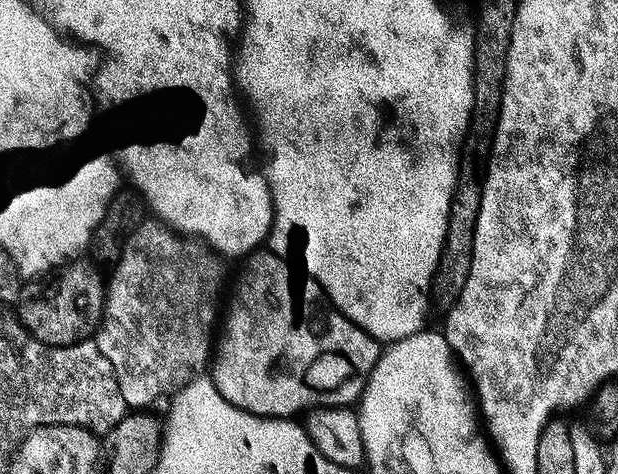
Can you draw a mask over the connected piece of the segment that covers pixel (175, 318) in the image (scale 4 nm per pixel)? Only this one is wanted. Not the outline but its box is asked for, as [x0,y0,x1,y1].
[96,218,224,409]

